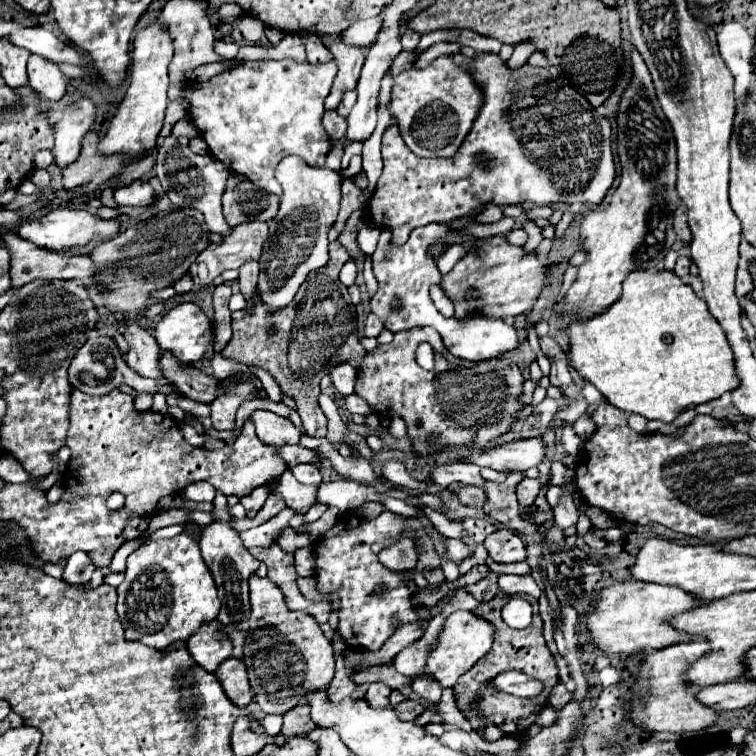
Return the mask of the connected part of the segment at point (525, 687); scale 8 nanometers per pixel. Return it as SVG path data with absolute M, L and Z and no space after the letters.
M508 671L490 679L488 687L494 687L498 691L514 693L518 697L536 697L542 691L542 683L538 679L528 677L518 671Z

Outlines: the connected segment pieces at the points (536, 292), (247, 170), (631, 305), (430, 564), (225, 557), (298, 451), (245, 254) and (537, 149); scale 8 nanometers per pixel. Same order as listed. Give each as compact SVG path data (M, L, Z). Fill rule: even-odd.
M504 235L500 237L490 237L486 241L476 241L474 245L474 251L464 255L456 265L454 269L442 277L442 287L444 287L444 293L454 301L456 305L456 315L458 317L464 317L468 311L480 311L484 315L490 315L490 317L516 317L516 315L522 315L526 313L528 309L532 309L538 301L538 297L542 295L544 291L544 283L548 279L548 273L550 273L550 265L542 265L538 255L536 253L526 253L524 247L516 247L516 245L510 245L506 241ZM468 287L474 287L474 299L470 303L466 303L464 299L464 293Z
M292 59L242 61L210 81L170 84L170 101L188 101L188 117L200 129L210 153L230 171L248 177L256 187L280 195L274 169L286 155L302 157L310 167L324 167L330 139L322 127L324 99L336 77L336 63L312 65Z
M632 271L624 281L624 291L614 307L608 307L604 315L596 315L596 319L588 319L588 323L572 323L568 333L570 345L566 355L584 381L592 383L610 405L644 415L646 419L670 423L684 409L716 399L738 387L738 379L734 375L734 355L724 329L710 315L706 301L702 301L692 287L672 271Z
M420 507L416 511L418 511L416 517L402 517L392 511L382 511L376 519L360 519L358 515L346 515L346 517L342 515L340 521L332 527L332 531L320 537L316 543L320 547L320 549L314 549L318 591L322 593L338 591L340 595L338 631L350 647L362 645L364 649L380 649L396 629L392 623L398 623L398 627L402 627L404 623L418 621L418 615L408 595L406 579L412 579L416 573L426 575L428 571L440 569L442 557L434 549L434 541L428 535L428 531L434 529L430 519L424 515ZM408 529L414 531L416 535L412 537L418 549L416 567L408 571L390 571L378 561L378 557L372 553L370 547L374 543L390 547L398 539L402 539Z
M216 491L216 497L214 497L214 509L212 509L212 523L208 523L206 527L202 527L202 539L200 539L200 549L202 549L202 559L204 563L208 565L214 581L216 581L216 587L218 587L218 597L222 601L222 609L220 609L220 623L222 627L228 627L228 625L236 625L236 627L242 627L234 633L228 631L228 635L232 637L232 643L234 643L234 657L240 657L242 659L242 645L244 645L244 639L246 639L246 621L248 621L248 615L250 615L250 601L248 601L248 577L258 569L260 561L254 559L250 555L250 551L240 543L240 533L232 527L232 521L234 517L230 515L230 507L228 507L228 501L226 501L226 495L222 491Z
M288 445L288 447L276 447L276 451L280 451L280 457L294 467L296 463L316 463L316 453L300 447L300 445Z
M250 221L234 227L232 235L224 237L220 245L210 243L204 253L190 267L196 285L210 285L226 269L240 269L248 261L258 261L260 251L268 239L268 223Z
M476 53L472 59L450 55L458 67L468 67L476 85L482 91L482 107L470 133L466 135L458 153L450 159L422 159L402 145L400 133L384 133L382 159L384 169L366 205L364 221L372 227L390 227L392 245L404 245L414 227L428 225L432 221L450 223L464 217L488 203L492 205L550 205L550 203L600 203L608 187L614 181L614 159L610 145L610 123L606 117L598 117L594 107L578 95L570 85L552 79L544 67L532 67L524 63L518 69L510 69L500 55Z

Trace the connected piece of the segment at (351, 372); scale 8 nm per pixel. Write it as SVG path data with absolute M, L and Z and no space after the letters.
M348 363L338 365L336 369L332 369L330 373L334 387L338 389L340 395L350 395L354 393L354 383L356 383L356 369Z

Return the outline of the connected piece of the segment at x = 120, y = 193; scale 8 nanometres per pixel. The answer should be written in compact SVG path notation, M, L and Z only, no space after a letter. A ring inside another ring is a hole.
M132 181L130 185L118 185L114 187L114 201L118 205L130 205L130 207L144 207L150 205L154 199L154 189L146 181Z

